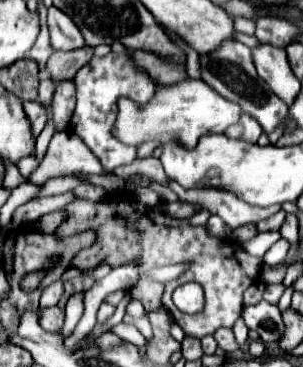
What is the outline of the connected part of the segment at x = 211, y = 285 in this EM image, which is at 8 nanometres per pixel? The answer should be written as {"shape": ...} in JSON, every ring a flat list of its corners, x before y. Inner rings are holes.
{"shape":[[159,197,159,201,155,203,153,207,153,213,129,213,129,215,119,215,115,209,107,207,107,203,103,205,103,201,87,201,87,199,75,199,73,203,69,203,63,211,67,213,65,215,65,221,55,229,55,235,59,239,65,239,65,237,71,237,71,235,77,235,77,233,83,233,83,231,95,231,97,233,97,239,93,241,93,245,89,247,83,247,71,261,71,267,79,269,79,271,87,271,87,269,93,269,97,265,111,265,111,267,121,267,125,263,139,263,139,273,145,273,153,267,165,267,165,265,175,265,175,263,189,263,189,269,185,273,179,275,179,279,173,279,173,281,165,281,165,291,163,291,163,297,161,297,161,303,163,307,171,313,171,317,175,319,175,323,185,331,185,335,189,337,205,337,205,335,213,335,219,327,227,327,231,329,235,325,235,321,239,319,241,315,241,309,243,309,243,293,245,289,249,289,257,277,259,277,259,271,263,267,263,259,261,257,253,257,249,255,239,243,233,243,233,241,227,241,227,239,219,239,215,235,211,235,207,231,205,225,191,225,189,219,173,219,169,217,167,213,159,211,161,205,167,205,169,201,165,197],[189,281,195,281,199,283,203,289,205,289,205,311,199,313,199,315,183,315,171,301,171,293,183,285,183,283,189,283]]}

